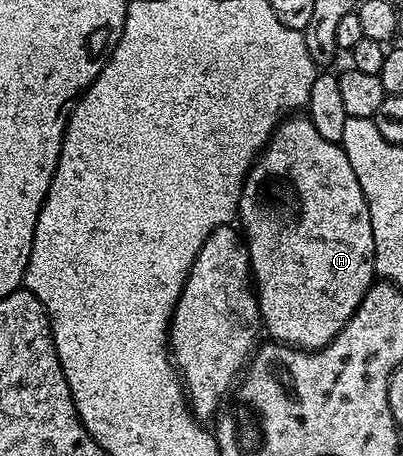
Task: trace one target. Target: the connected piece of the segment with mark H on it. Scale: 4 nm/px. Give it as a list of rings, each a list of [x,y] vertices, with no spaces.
[[[289,115],[282,120],[281,124],[273,130],[273,136],[265,144],[260,157],[257,158],[254,166],[249,171],[249,176],[245,178],[245,185],[241,188],[241,203],[239,206],[239,221],[245,224],[243,228],[243,240],[249,247],[249,266],[253,268],[253,279],[257,290],[257,306],[261,308],[261,319],[264,328],[269,329],[269,333],[274,342],[283,345],[292,345],[299,349],[321,349],[355,315],[363,295],[375,283],[375,235],[371,231],[371,215],[367,207],[367,199],[363,195],[363,187],[359,187],[359,179],[355,179],[355,170],[347,159],[344,149],[335,141],[323,139],[319,131],[315,131],[315,123],[311,123],[308,116],[293,117]]]

